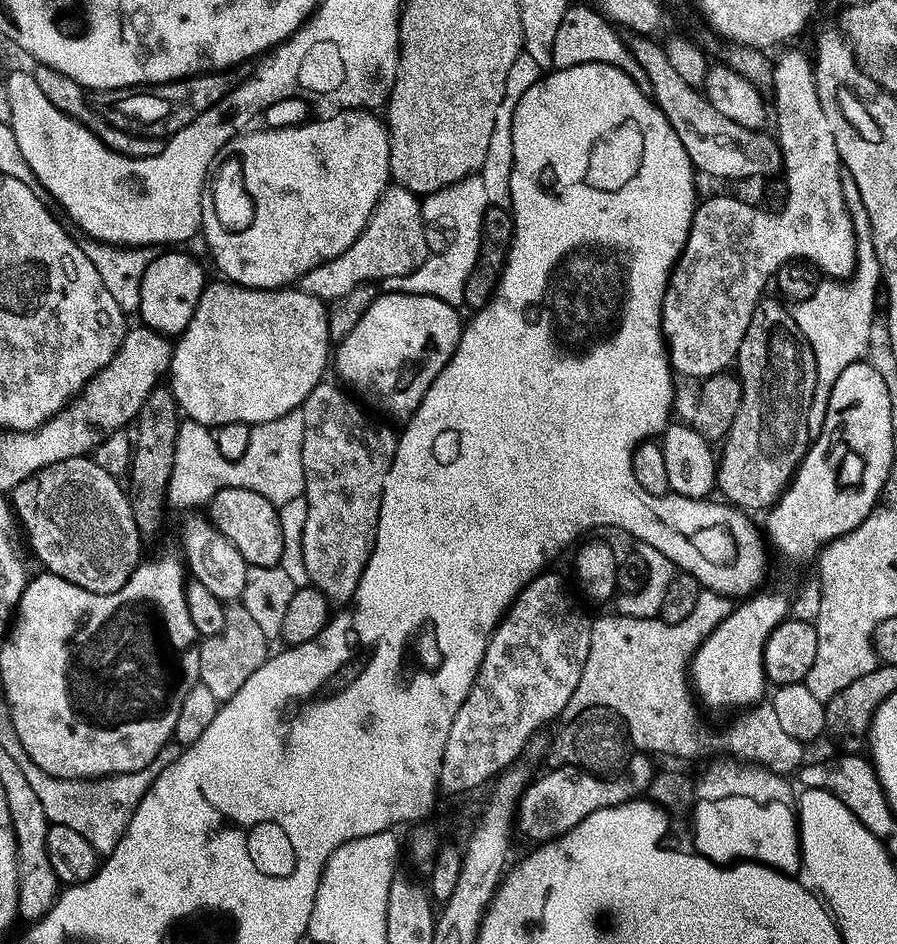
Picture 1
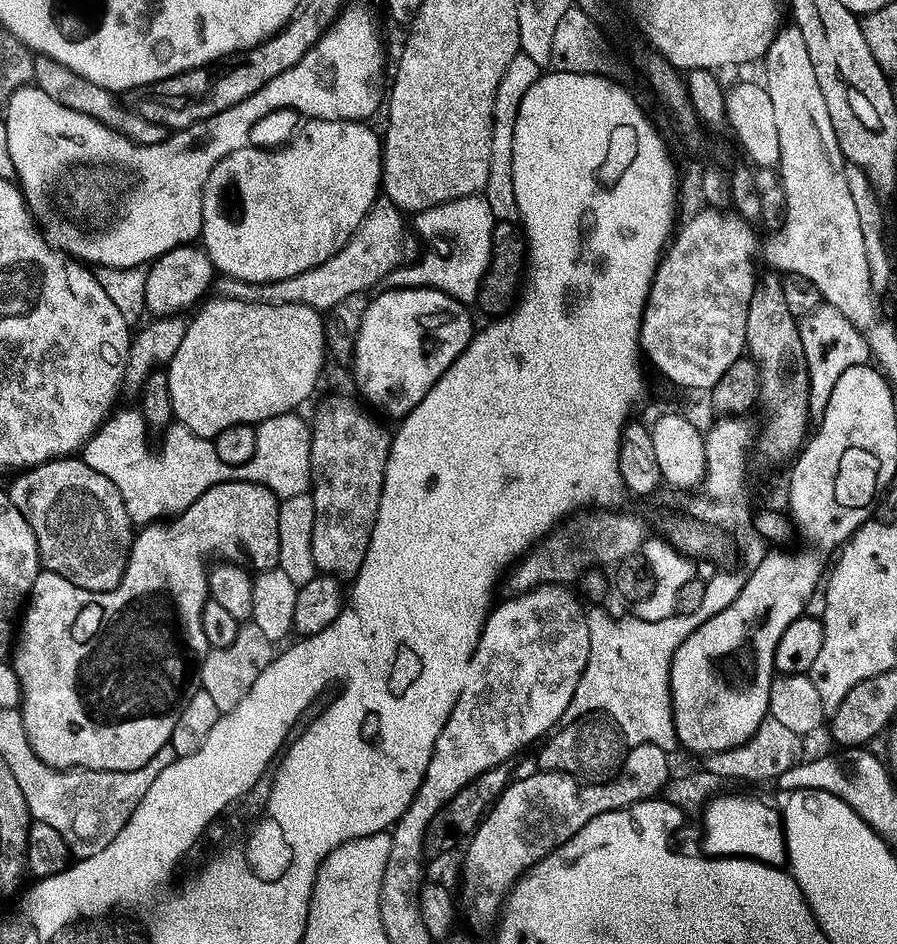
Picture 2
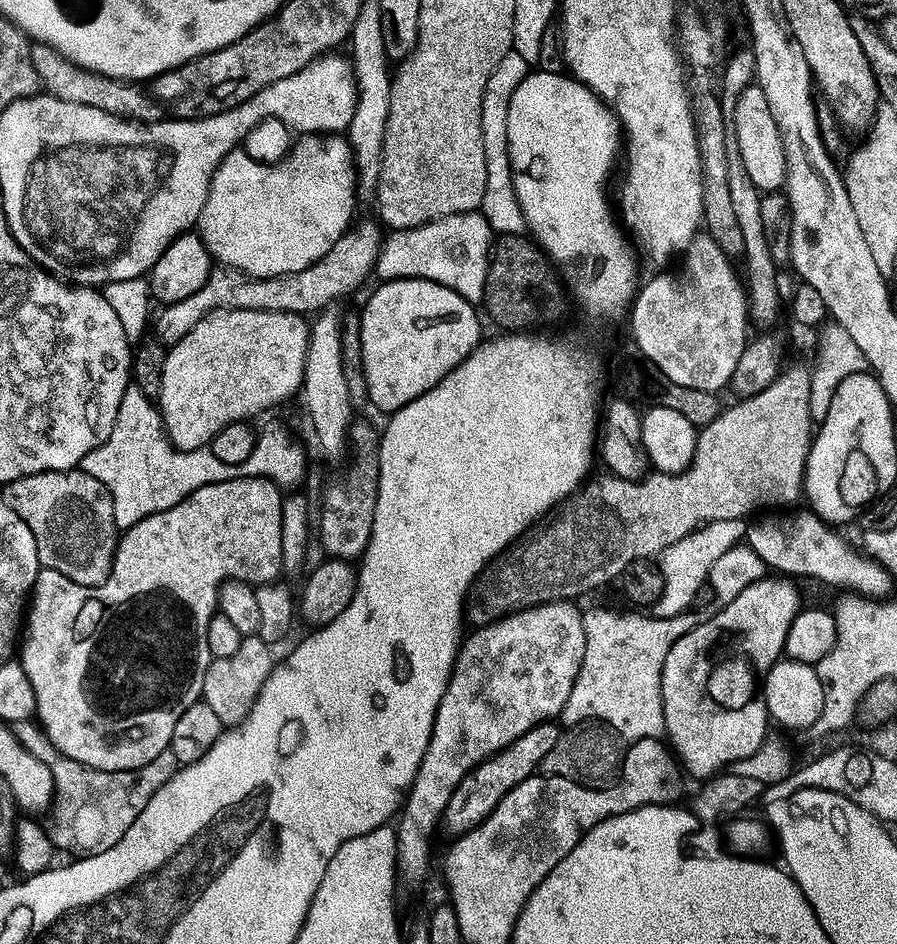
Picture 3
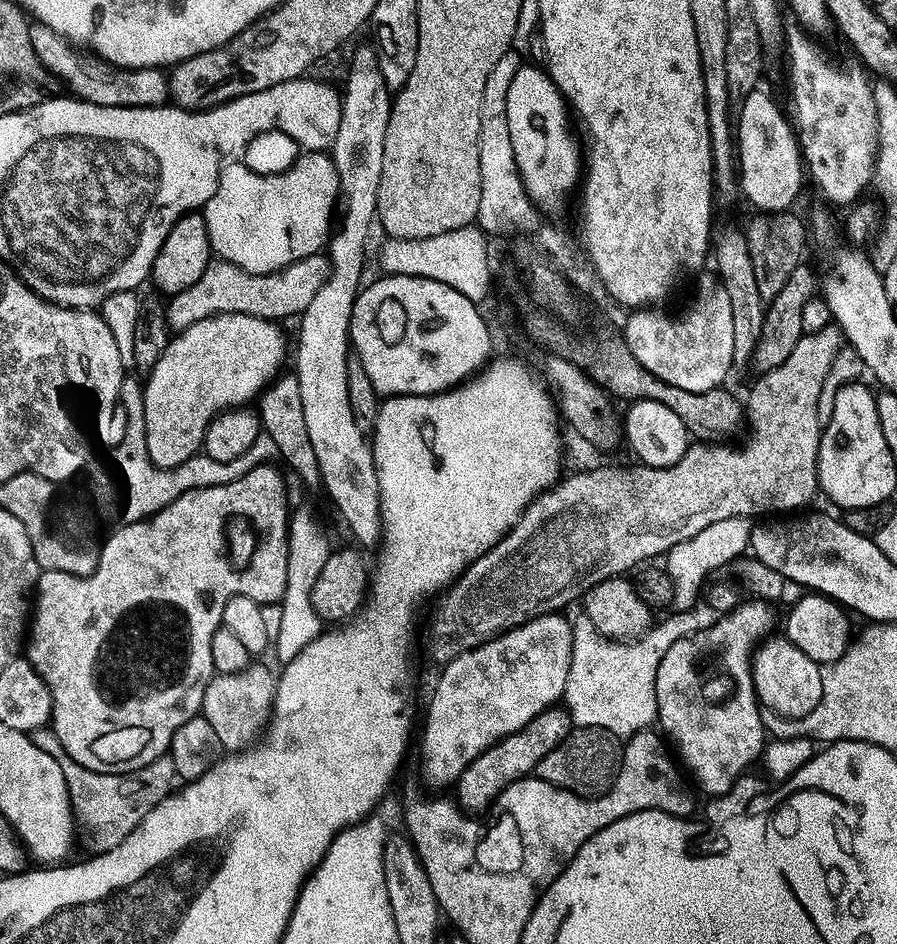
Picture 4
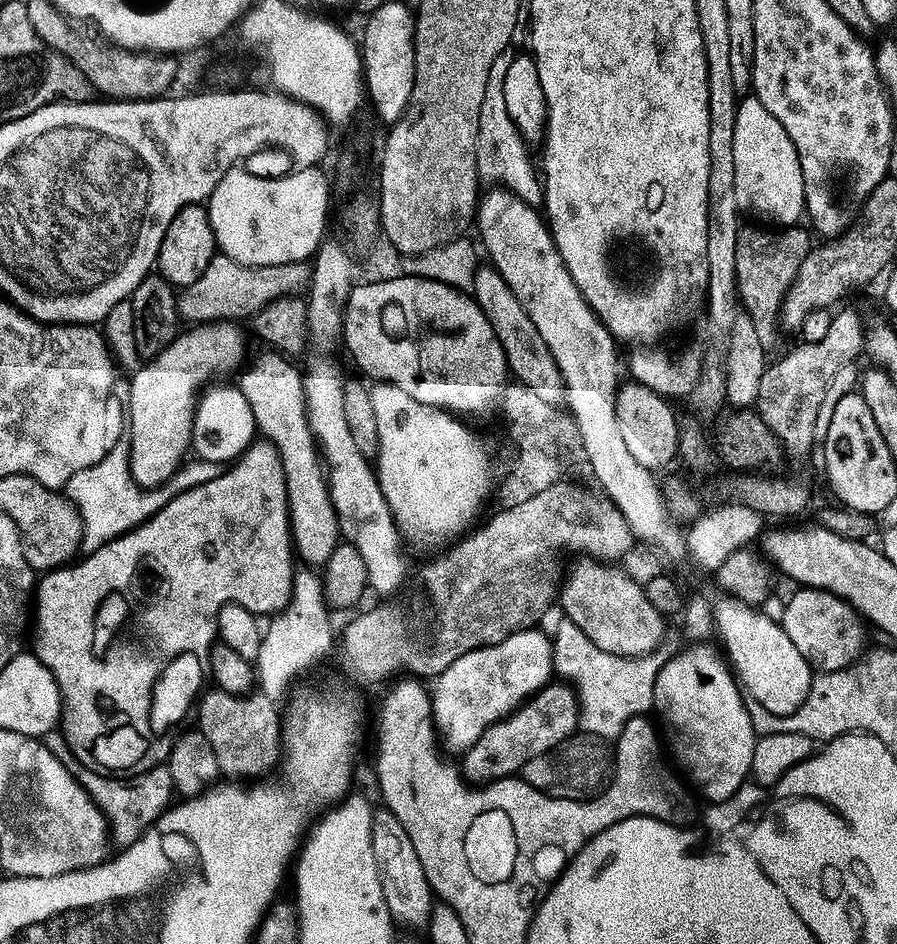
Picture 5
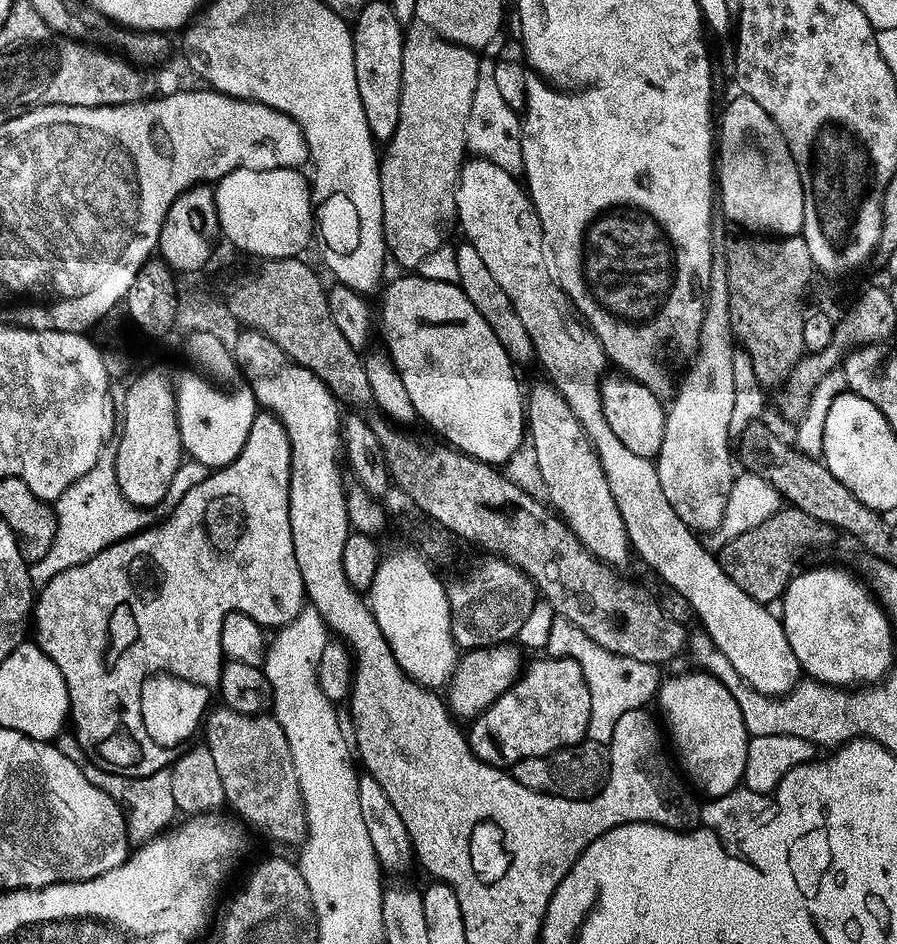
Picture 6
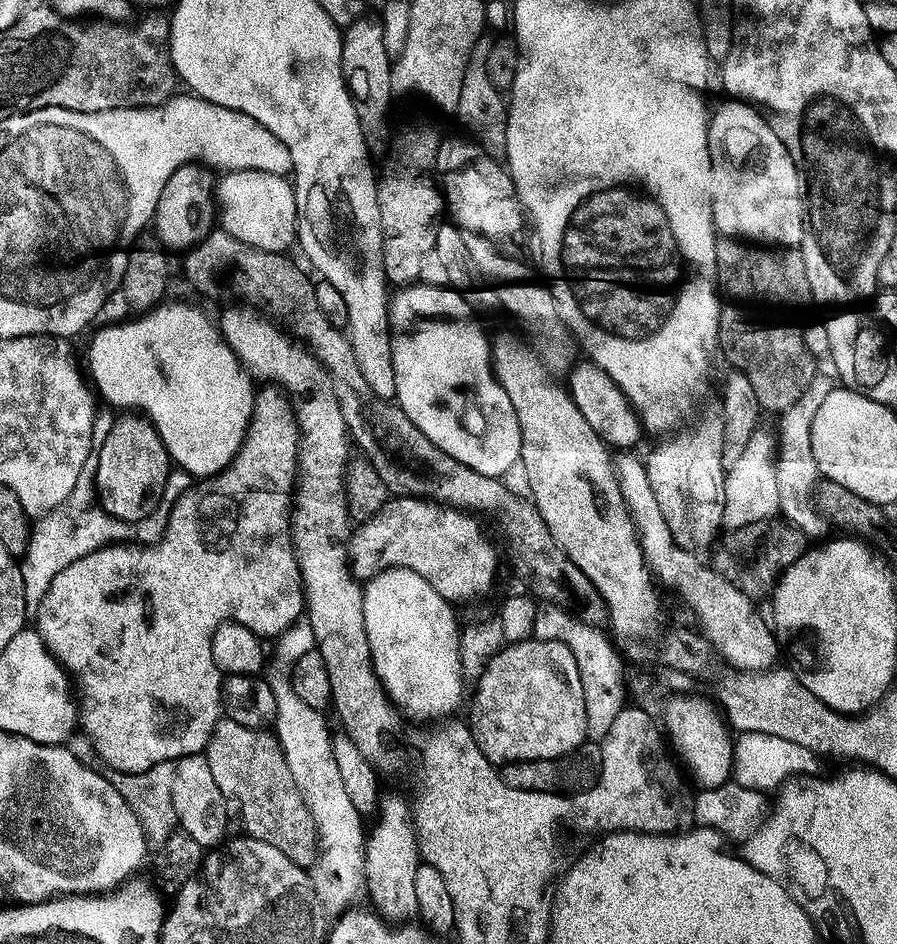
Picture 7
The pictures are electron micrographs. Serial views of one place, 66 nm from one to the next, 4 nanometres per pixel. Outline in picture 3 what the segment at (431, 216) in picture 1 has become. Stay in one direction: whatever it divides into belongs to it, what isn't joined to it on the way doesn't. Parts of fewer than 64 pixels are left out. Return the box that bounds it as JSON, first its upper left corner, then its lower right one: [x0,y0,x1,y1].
[375,212,494,302]

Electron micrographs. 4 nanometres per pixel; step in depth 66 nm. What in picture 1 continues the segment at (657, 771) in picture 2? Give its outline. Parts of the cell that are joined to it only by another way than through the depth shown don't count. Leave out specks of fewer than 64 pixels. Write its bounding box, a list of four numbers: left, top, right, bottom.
[515,754,654,842]

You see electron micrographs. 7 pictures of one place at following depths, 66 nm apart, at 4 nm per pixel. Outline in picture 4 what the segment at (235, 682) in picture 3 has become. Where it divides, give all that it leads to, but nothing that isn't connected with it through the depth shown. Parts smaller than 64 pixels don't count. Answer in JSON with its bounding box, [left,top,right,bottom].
[199,663,277,754]

